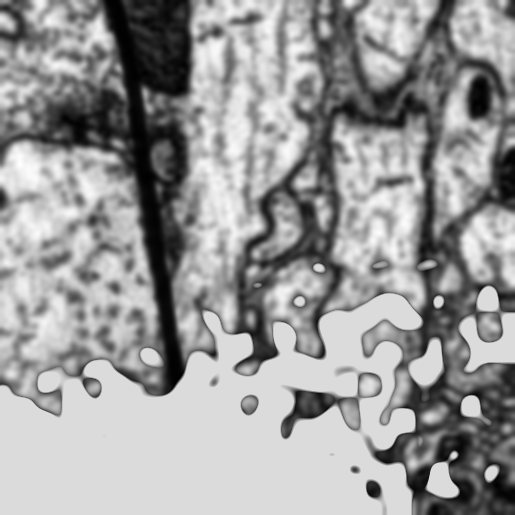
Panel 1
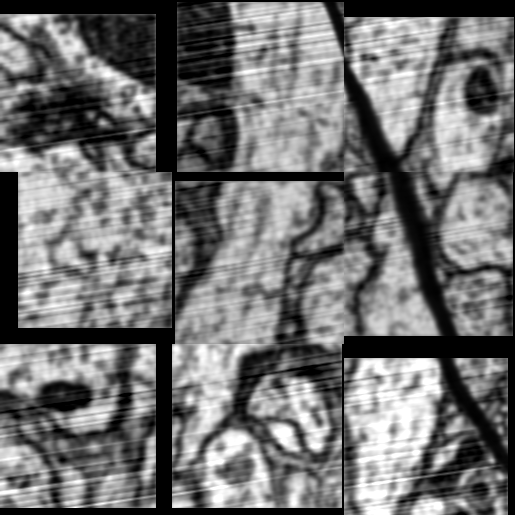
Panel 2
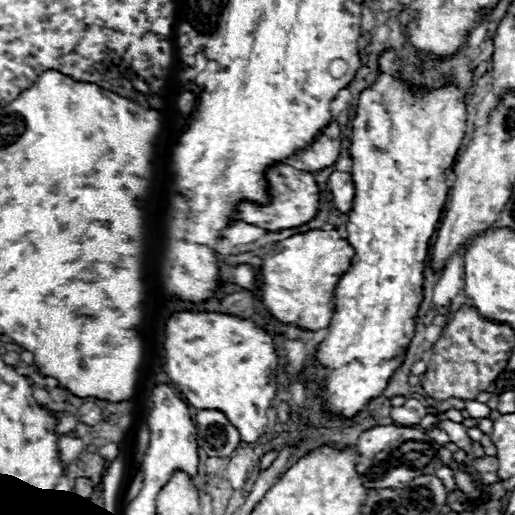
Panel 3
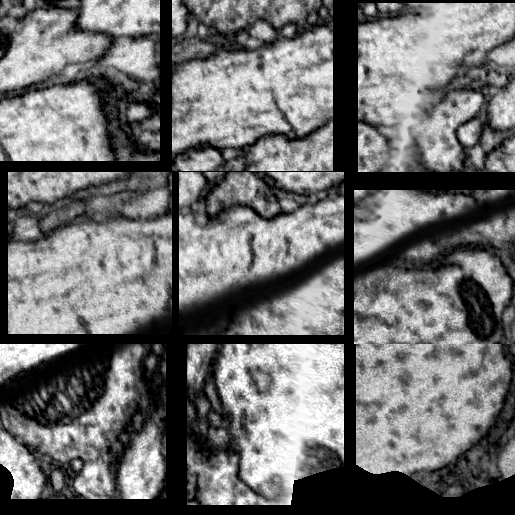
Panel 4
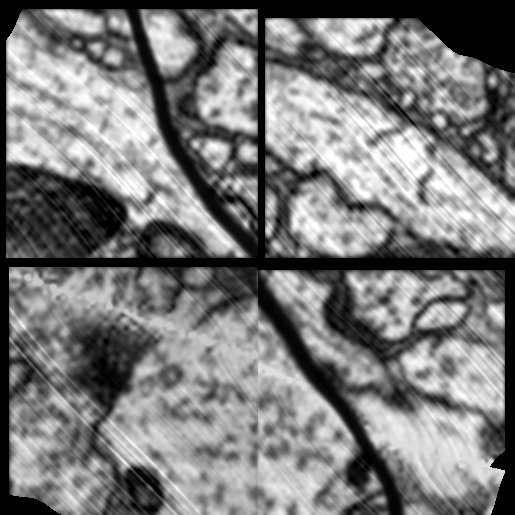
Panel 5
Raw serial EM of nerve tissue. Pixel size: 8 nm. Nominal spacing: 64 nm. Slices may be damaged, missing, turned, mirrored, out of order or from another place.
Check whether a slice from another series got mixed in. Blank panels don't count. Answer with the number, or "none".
none

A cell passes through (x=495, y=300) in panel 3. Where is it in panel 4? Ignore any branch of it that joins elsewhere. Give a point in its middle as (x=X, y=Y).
(x=138, y=0)

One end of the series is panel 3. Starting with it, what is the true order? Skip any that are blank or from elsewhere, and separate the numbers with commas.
3, 1, 5, 2, 4

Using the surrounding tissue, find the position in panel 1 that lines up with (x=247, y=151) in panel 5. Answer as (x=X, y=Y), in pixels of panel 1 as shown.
(x=324, y=205)

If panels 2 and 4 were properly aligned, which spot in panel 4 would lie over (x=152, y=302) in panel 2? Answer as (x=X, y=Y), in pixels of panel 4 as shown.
(x=380, y=281)

